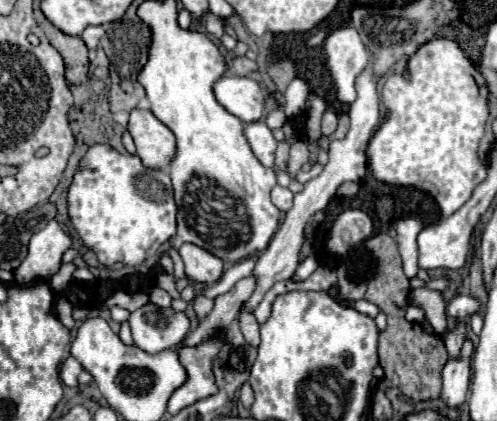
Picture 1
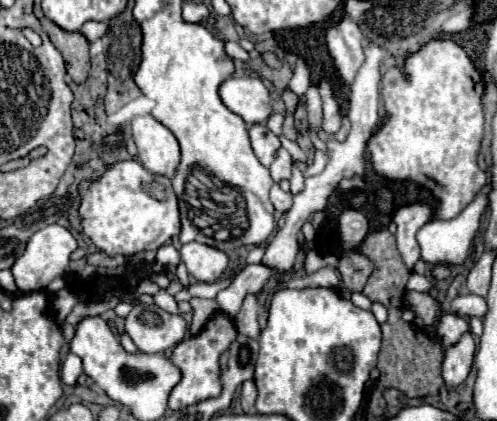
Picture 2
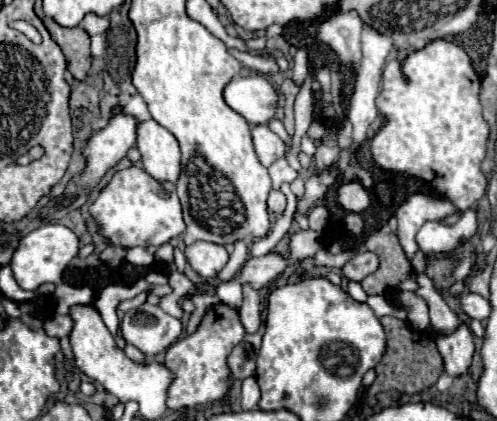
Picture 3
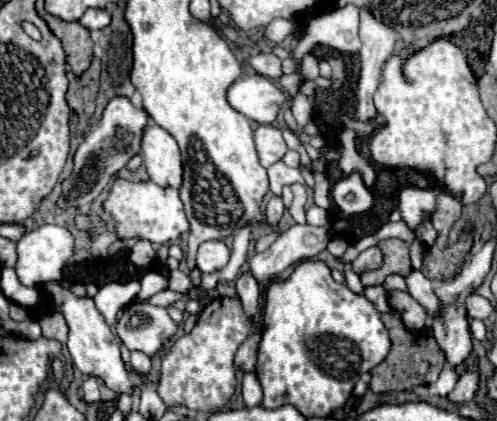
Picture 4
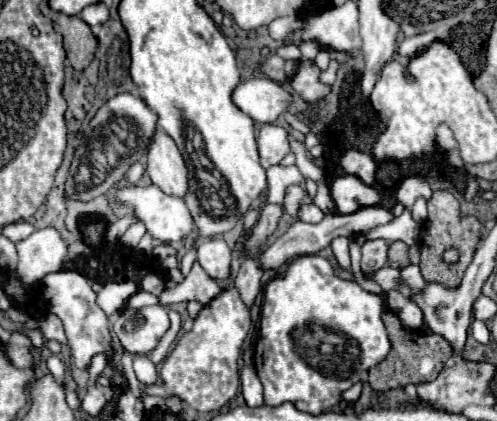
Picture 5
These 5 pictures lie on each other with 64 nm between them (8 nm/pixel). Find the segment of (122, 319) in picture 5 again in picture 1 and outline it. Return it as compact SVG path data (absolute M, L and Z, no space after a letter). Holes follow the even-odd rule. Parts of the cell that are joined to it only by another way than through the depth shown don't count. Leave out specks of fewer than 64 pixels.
M146 304L134 310L128 318L128 324L134 344L148 354L158 354L178 346L190 330L190 320L186 314L172 308L164 310L154 304Z

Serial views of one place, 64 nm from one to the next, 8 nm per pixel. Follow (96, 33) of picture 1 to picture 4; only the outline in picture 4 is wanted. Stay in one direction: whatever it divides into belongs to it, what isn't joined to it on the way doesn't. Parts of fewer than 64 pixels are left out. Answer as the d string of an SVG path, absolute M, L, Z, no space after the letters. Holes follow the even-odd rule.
M88 8L80 18L80 24L84 24L88 30L100 30L110 24L110 12L106 8Z

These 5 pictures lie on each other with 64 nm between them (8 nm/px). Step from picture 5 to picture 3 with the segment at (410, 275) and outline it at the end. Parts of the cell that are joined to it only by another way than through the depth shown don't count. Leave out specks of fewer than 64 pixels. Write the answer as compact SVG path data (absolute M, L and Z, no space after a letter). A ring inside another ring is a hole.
M414 274L414 280L416 280L416 284L418 284L416 296L420 296L420 298L428 304L432 326L434 326L438 332L444 332L444 334L456 330L458 324L460 324L460 318L448 308L446 300L444 300L442 294L436 290L434 282L432 282L426 274Z

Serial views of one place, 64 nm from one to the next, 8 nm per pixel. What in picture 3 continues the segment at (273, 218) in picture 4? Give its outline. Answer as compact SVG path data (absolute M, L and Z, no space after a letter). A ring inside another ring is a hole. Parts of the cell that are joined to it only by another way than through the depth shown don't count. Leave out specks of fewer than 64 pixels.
M272 190L270 196L268 196L268 210L272 214L282 214L284 208L286 208L286 196L278 190Z

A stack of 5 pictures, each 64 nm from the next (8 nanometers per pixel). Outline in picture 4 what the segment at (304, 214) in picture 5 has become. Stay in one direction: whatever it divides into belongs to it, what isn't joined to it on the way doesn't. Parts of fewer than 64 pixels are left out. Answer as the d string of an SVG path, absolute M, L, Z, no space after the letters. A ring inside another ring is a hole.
M312 206L306 210L306 222L312 224L312 226L322 226L326 224L328 220L328 212L324 208L318 208L318 206Z

